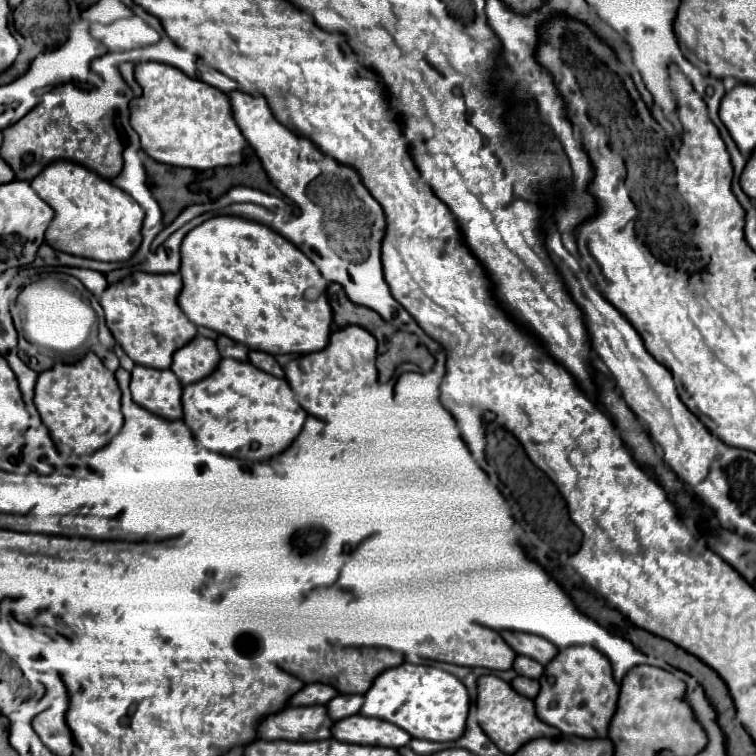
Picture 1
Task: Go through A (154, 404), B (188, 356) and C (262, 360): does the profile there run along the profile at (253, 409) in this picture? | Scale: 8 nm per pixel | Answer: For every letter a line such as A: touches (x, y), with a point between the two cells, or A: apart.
A: touches (181, 402)
B: touches (205, 377)
C: touches (264, 370)

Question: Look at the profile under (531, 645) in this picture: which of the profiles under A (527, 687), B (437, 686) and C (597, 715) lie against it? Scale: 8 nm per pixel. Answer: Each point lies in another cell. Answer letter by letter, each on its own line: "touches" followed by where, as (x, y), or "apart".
A: apart
B: apart
C: touches (553, 658)

